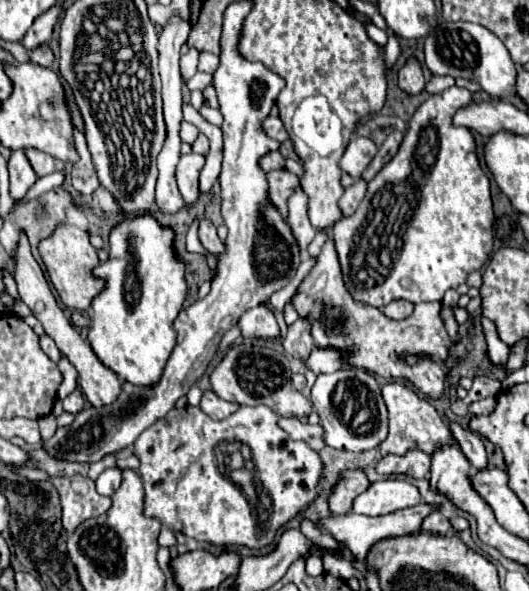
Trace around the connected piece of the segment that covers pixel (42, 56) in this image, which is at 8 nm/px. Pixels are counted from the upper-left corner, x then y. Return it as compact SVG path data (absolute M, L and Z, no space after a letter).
M43 44L43 46L35 48L35 50L31 52L31 62L33 62L33 64L39 64L39 66L49 68L49 66L53 64L53 52L51 52L51 48L49 48L47 44Z

